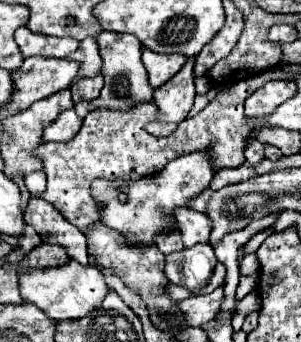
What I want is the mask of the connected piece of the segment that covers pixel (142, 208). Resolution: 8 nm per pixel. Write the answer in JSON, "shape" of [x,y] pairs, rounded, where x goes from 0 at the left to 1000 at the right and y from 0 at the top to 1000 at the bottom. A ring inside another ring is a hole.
{"shape":[[[661,442],[581,465],[555,482],[555,494],[542,494],[542,506],[475,518],[462,529],[309,529],[302,576],[329,594],[336,646],[382,646],[382,675],[409,681],[435,711],[502,716],[528,681],[555,681],[561,658],[575,658],[575,611],[615,599],[635,576],[688,553],[708,506],[694,453]],[[395,564],[422,570],[415,594],[402,594]]]}

